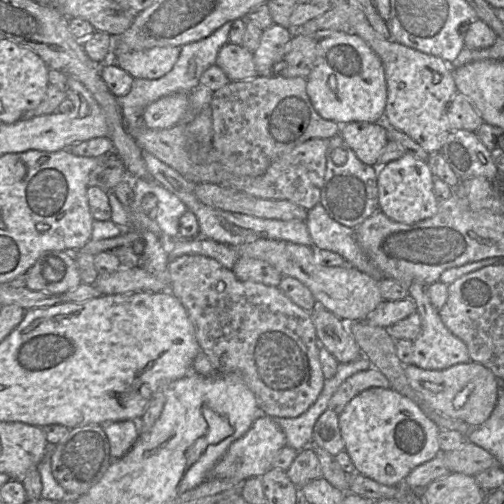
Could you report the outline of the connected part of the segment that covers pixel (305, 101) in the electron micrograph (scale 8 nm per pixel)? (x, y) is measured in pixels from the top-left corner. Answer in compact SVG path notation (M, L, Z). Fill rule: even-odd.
M276 73L230 81L215 91L210 108L218 161L236 175L257 177L276 159L307 140L330 139L339 134L341 126L316 112L306 88L307 78L286 78Z

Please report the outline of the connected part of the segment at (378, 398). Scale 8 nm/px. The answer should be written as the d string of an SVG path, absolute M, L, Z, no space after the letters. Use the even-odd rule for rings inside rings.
M374 387L356 395L339 415L339 428L344 450L353 462L356 473L385 486L404 486L401 484L414 468L440 452L438 436L441 429L416 403L392 388Z

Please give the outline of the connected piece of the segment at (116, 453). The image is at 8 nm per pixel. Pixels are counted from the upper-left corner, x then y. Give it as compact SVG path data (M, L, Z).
M124 420L101 424L109 441L111 463L124 457L133 447L139 436L139 426L136 422Z

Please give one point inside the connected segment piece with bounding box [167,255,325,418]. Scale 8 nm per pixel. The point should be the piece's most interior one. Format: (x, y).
(246, 328)

